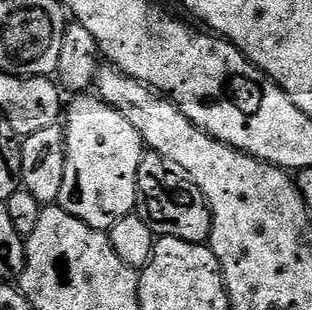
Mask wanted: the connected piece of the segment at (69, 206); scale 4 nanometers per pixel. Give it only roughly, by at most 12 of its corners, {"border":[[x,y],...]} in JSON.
{"border":[[66,106],[59,208],[110,231],[136,212],[137,127]]}

